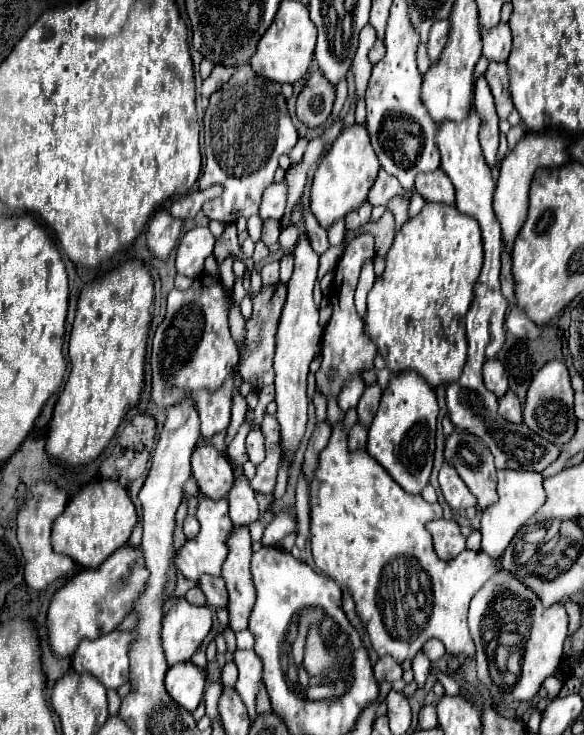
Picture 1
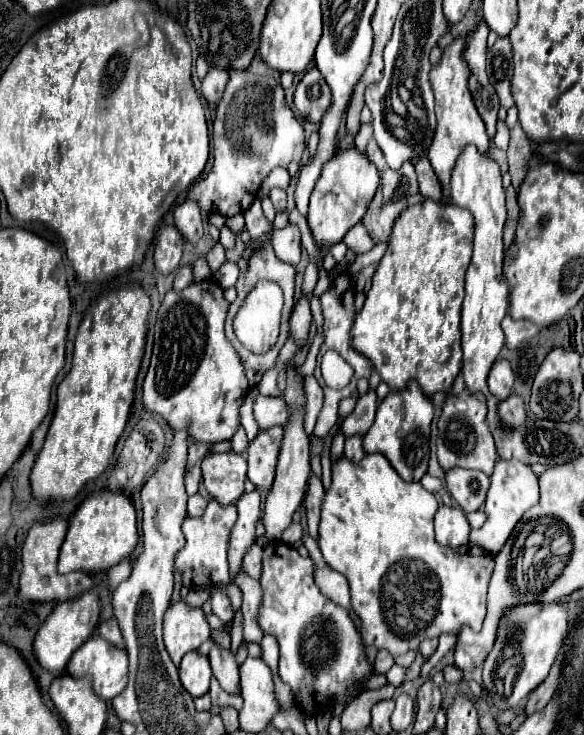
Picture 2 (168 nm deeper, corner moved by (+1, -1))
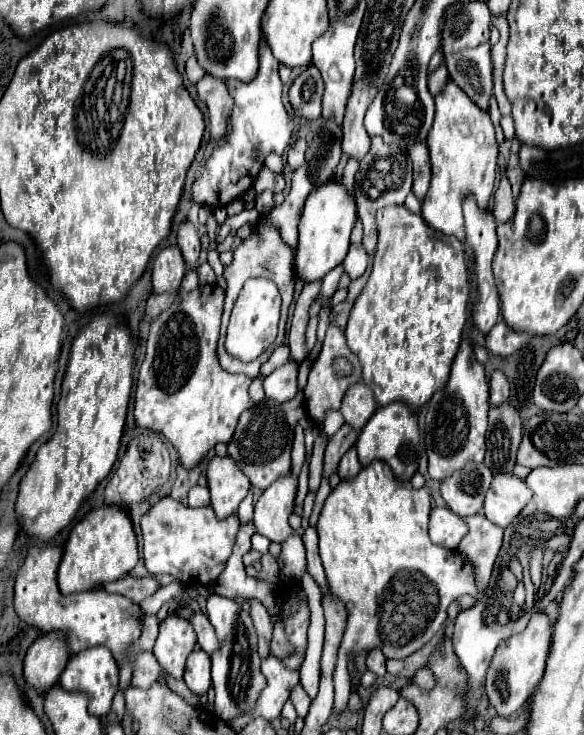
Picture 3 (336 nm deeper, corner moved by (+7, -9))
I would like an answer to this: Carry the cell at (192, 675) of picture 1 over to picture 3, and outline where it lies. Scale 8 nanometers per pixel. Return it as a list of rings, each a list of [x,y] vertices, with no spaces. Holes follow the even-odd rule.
[[[194,650],[186,662],[184,682],[196,694],[206,694],[212,680],[210,680],[210,656],[202,654],[202,650]]]

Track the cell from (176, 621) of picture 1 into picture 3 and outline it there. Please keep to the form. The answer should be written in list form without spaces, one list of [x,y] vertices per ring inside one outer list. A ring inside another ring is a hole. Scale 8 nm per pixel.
[[[170,614],[160,622],[160,634],[154,644],[154,654],[162,666],[162,670],[172,678],[184,676],[184,666],[188,654],[194,650],[196,632],[192,624],[176,614]]]

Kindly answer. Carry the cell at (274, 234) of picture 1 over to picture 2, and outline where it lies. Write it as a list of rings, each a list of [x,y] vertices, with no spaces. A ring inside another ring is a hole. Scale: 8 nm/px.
[[[272,188],[272,190],[270,190],[270,200],[272,200],[274,210],[276,210],[278,214],[284,212],[284,208],[286,208],[286,190],[282,190],[282,188]]]

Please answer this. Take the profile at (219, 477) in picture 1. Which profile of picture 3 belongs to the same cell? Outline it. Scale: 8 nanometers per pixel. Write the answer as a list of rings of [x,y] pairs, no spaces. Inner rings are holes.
[[[214,456],[208,464],[206,474],[216,516],[222,520],[230,514],[236,514],[240,502],[250,490],[250,480],[246,478],[246,474],[236,466],[230,456]]]

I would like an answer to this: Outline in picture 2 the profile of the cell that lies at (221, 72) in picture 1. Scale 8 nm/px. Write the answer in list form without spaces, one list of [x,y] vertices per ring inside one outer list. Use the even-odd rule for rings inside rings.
[[[212,68],[206,74],[206,78],[202,80],[202,96],[208,100],[210,106],[214,106],[220,100],[222,92],[226,88],[226,82],[228,82],[228,72],[224,72],[220,68]]]

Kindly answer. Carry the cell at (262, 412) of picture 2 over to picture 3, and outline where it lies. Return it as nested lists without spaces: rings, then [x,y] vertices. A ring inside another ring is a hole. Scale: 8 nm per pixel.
[[[288,358],[286,364],[278,366],[270,376],[264,378],[266,398],[274,398],[276,402],[292,400],[298,392],[298,368],[300,364]]]

